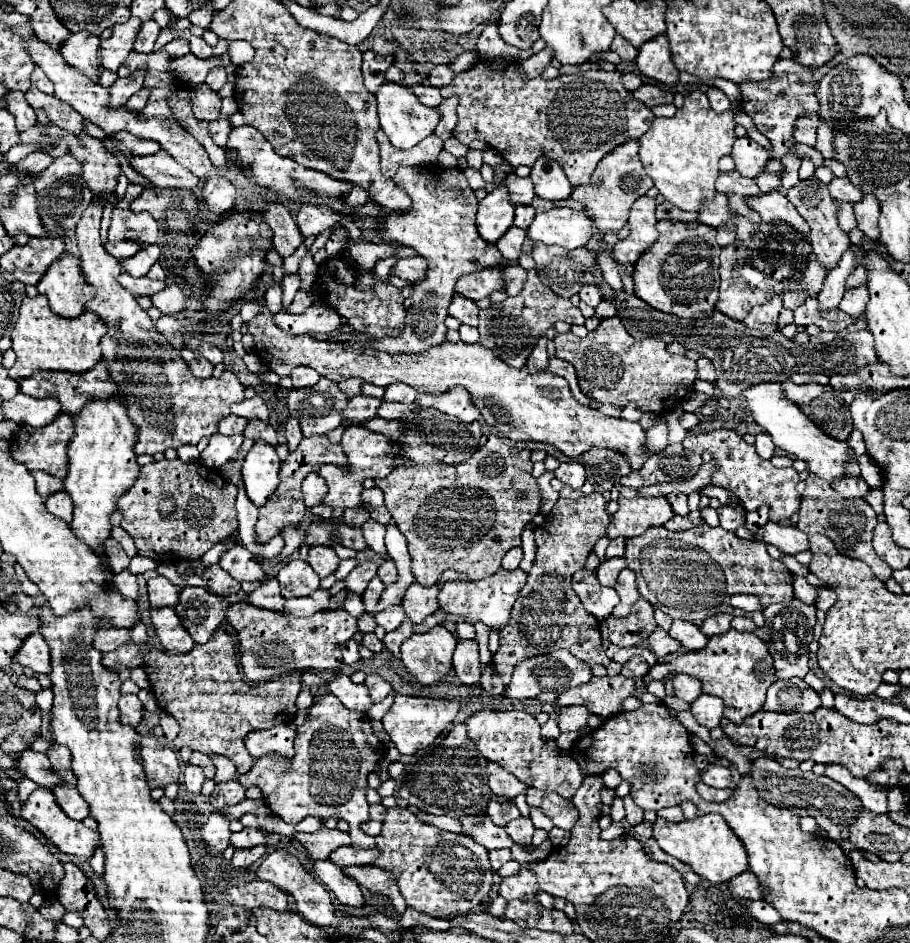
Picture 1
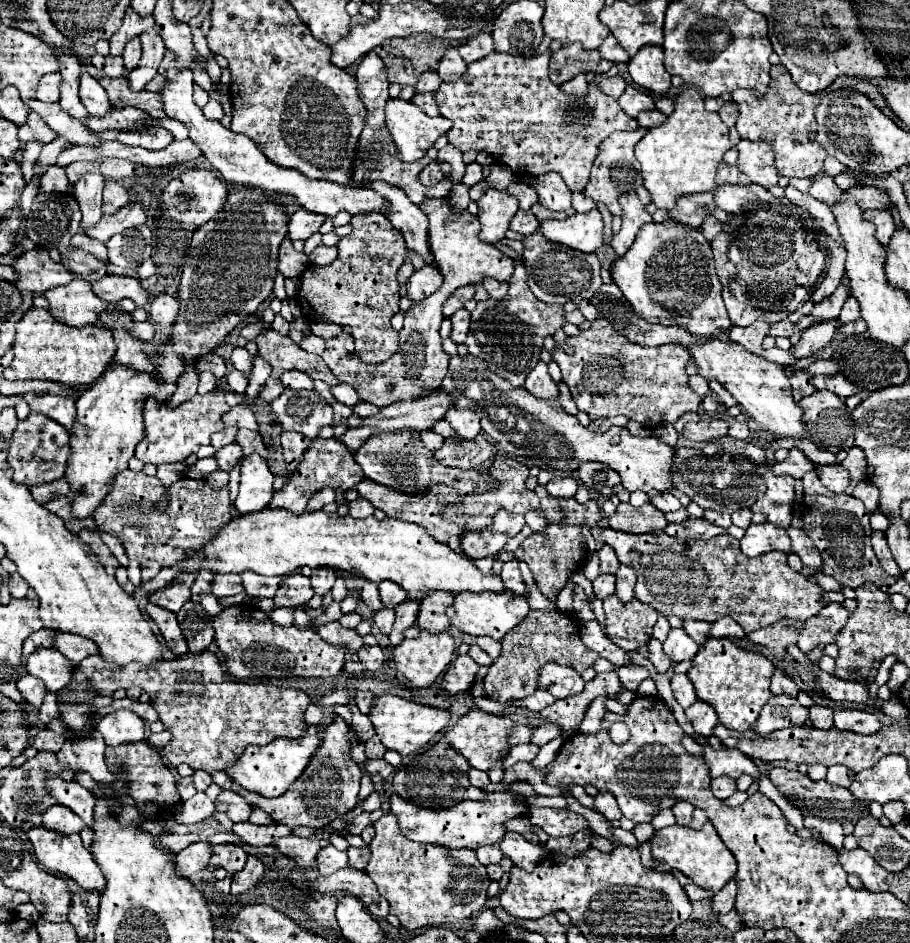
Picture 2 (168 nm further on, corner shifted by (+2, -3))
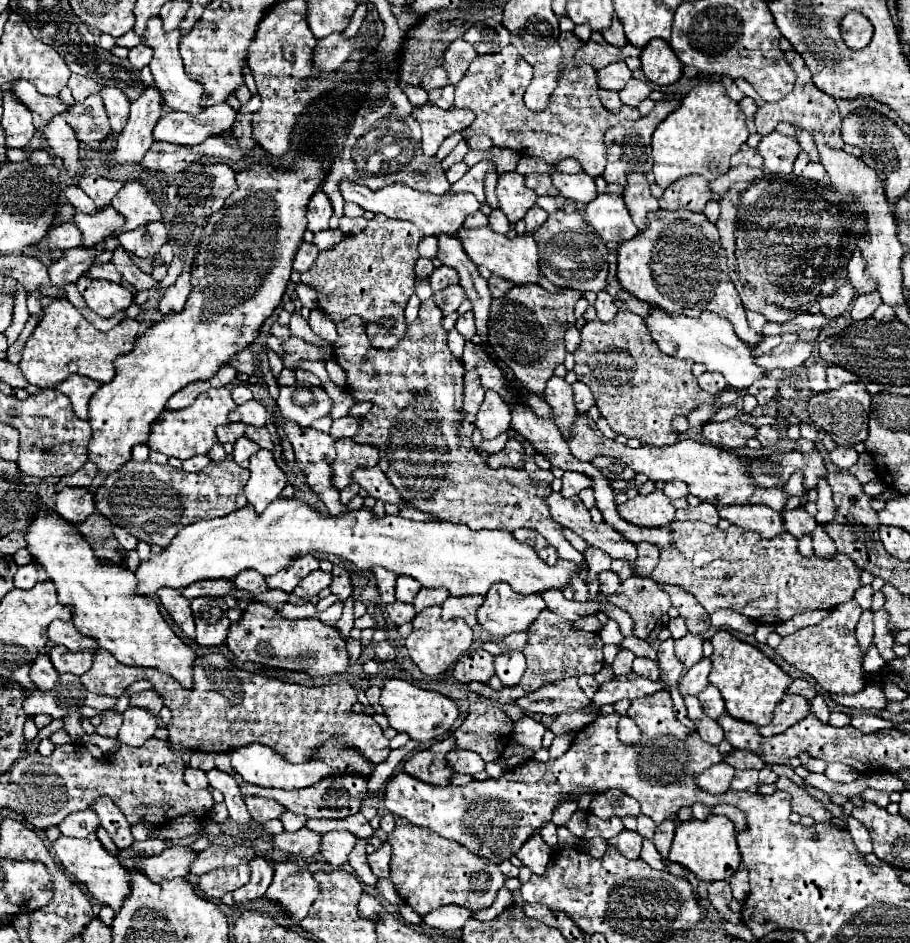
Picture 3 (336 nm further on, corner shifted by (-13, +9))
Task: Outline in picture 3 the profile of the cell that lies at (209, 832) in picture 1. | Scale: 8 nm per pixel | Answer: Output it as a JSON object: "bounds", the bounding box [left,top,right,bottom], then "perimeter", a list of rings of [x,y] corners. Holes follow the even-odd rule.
{"bounds":[133,847,197,883],"perimeter":[[[169,847],[155,857],[137,859],[133,865],[137,871],[143,871],[143,875],[147,875],[153,883],[163,883],[175,877],[185,877],[189,873],[187,865],[195,857],[197,853],[189,851],[187,847]]]}

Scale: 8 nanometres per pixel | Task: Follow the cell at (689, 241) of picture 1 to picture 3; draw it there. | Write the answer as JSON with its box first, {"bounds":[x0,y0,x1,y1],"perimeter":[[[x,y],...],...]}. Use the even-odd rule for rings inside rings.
{"bounds":[617,209,763,347],"perimeter":[[[659,209],[647,215],[649,225],[631,241],[623,241],[617,247],[617,279],[625,291],[639,301],[645,301],[667,313],[699,315],[701,311],[715,311],[733,323],[735,335],[749,347],[759,347],[763,335],[755,335],[745,319],[745,307],[737,289],[729,279],[727,257],[717,235],[693,235],[695,227],[681,211]]]}

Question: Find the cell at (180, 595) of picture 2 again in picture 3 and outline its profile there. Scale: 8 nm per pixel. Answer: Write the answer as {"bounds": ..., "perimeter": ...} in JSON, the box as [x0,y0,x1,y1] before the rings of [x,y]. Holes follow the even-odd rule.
{"bounds":[181,579,235,599],"perimeter":[[[217,579],[217,581],[197,581],[197,583],[189,585],[187,589],[183,589],[181,593],[183,593],[187,599],[195,599],[195,597],[201,597],[201,595],[219,595],[219,597],[225,597],[225,595],[229,595],[231,591],[235,591],[233,581]]]}

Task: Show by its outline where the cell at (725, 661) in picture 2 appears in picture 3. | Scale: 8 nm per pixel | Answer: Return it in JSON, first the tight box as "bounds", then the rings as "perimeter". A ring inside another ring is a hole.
{"bounds":[709,631,791,727],"perimeter":[[[717,631],[711,637],[711,643],[715,651],[711,655],[713,669],[709,673],[709,683],[713,683],[721,691],[727,713],[757,727],[771,723],[777,703],[785,697],[785,691],[791,685],[791,677],[781,671],[771,659],[767,659],[757,647],[735,639],[727,631]]]}

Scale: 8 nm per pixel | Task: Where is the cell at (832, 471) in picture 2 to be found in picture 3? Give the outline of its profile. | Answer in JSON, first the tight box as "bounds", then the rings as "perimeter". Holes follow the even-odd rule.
{"bounds":[829,445,857,471],"perimeter":[[[843,445],[843,447],[835,447],[831,453],[829,453],[829,459],[831,459],[831,463],[833,465],[837,465],[839,469],[843,469],[843,471],[847,471],[851,465],[855,465],[857,463],[857,451],[851,447],[851,445]]]}

